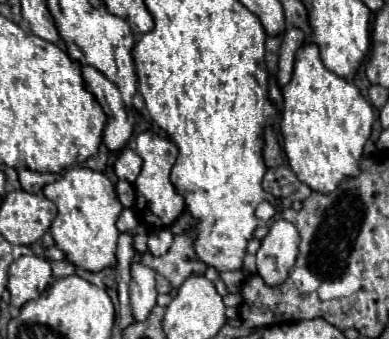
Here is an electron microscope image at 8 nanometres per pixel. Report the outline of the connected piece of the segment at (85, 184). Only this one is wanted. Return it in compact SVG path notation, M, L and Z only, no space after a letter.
M68 168L56 182L44 188L44 196L58 206L58 216L50 226L58 248L66 252L68 260L82 270L98 272L116 264L116 220L122 212L122 204L116 196L114 184L102 172L90 168Z

